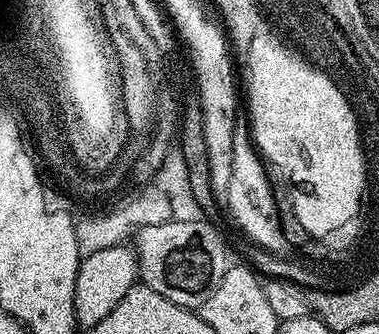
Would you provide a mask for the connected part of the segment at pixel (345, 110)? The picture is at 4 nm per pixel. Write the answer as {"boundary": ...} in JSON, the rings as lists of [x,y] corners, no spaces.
{"boundary":[[[269,29],[259,31],[257,37],[252,41],[252,45],[250,46],[250,50],[248,52],[248,58],[250,58],[250,76],[248,76],[246,79],[246,91],[244,87],[244,95],[245,98],[246,95],[248,98],[250,98],[250,101],[248,101],[248,108],[254,113],[254,132],[256,133],[256,143],[262,143],[258,150],[260,155],[270,155],[270,159],[274,163],[278,163],[278,168],[280,168],[282,171],[286,171],[286,175],[294,179],[294,183],[296,185],[296,190],[294,190],[294,207],[298,211],[298,219],[302,219],[302,224],[306,227],[310,227],[311,233],[325,233],[325,231],[330,230],[330,227],[338,227],[342,223],[346,223],[346,219],[350,219],[350,215],[354,215],[354,207],[358,207],[358,191],[362,191],[362,157],[361,159],[358,159],[358,153],[362,150],[362,140],[359,138],[359,121],[355,115],[355,108],[353,106],[350,107],[350,99],[348,98],[347,93],[338,87],[338,84],[335,83],[334,79],[331,78],[331,76],[327,74],[325,70],[319,69],[317,66],[315,66],[315,64],[311,62],[311,60],[307,58],[305,54],[302,55],[297,55],[297,53],[294,52],[293,49],[290,48],[280,36],[273,35]]]}

